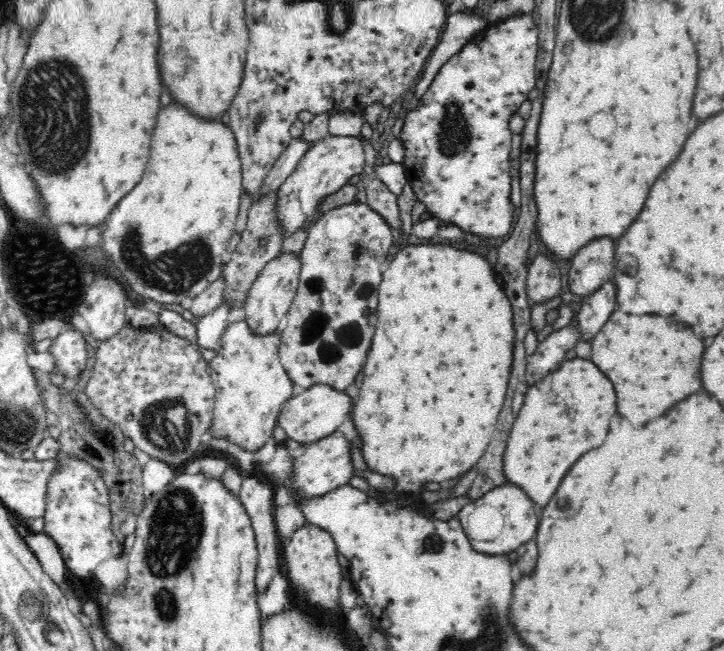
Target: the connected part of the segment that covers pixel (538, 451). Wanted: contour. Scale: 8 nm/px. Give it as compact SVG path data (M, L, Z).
M582 358L566 360L558 370L550 372L544 380L536 382L524 400L524 406L512 426L508 446L504 450L504 476L508 482L520 486L536 506L546 506L558 490L562 478L568 474L572 464L588 450L598 448L606 434L608 422L616 414L616 394L612 382L590 362Z

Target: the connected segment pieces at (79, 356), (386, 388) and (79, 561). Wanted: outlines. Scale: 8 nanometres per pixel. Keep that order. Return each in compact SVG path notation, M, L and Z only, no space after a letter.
M72 326L52 341L43 361L55 365L56 372L75 377L81 372L85 373L86 356L84 335Z
M416 244L400 249L392 262L388 262L383 272L382 284L379 284L378 294L378 324L372 340L372 348L368 352L368 360L364 364L364 380L360 394L356 398L356 406L352 412L352 424L355 432L362 442L362 456L366 466L372 472L390 476L396 481L395 490L398 492L415 493L424 490L428 482L444 482L452 478L460 478L464 472L470 470L482 456L492 440L496 430L496 420L502 410L502 402L508 388L508 376L512 366L512 344L514 344L514 328L512 328L512 307L507 299L504 289L496 282L494 268L478 253L472 254L470 248L466 252L456 249L451 245Z
M60 451L57 456L62 469L56 469L48 479L46 510L43 514L46 533L60 549L65 565L72 574L88 577L98 564L125 552L110 531L111 508L108 487L100 471L86 460L70 458Z

